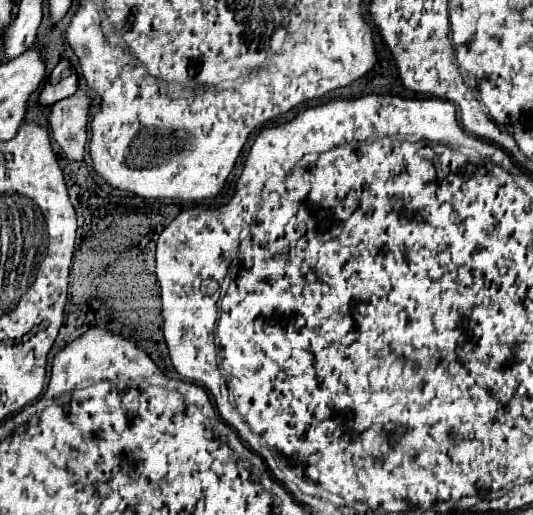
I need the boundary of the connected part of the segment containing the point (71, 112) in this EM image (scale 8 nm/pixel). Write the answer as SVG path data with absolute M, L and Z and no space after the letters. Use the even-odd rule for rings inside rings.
M70 96L52 106L48 116L48 126L52 138L64 150L68 160L82 160L86 146L86 126L88 126L90 100L86 96Z

